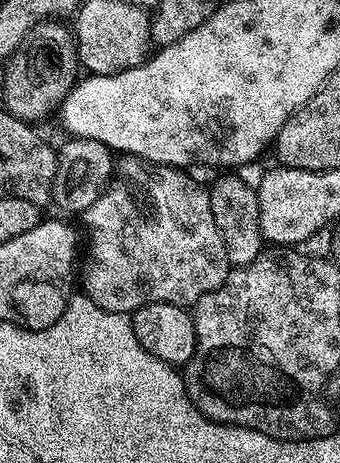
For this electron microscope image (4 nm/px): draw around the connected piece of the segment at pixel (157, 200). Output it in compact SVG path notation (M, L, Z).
M135 157L121 159L124 160L119 160L112 182L98 201L82 213L82 219L94 233L93 260L84 271L83 294L99 307L119 315L128 315L147 303L169 303L182 308L195 305L206 293L218 290L230 270L226 245L210 209L209 188L178 167L146 163Z

